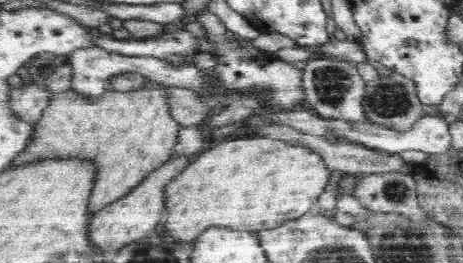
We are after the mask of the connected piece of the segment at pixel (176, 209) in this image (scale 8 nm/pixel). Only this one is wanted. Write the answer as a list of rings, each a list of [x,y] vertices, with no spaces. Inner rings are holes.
[[[252,135],[251,138],[237,138],[223,142],[207,150],[200,151],[199,157],[194,156],[191,163],[165,186],[165,233],[167,233],[168,238],[173,237],[177,243],[186,244],[190,247],[198,241],[199,235],[209,227],[231,227],[235,231],[263,231],[279,227],[286,221],[297,219],[304,213],[317,209],[317,199],[319,199],[319,195],[323,193],[329,181],[330,172],[324,159],[318,153],[306,147],[299,147],[298,145],[291,145],[284,141],[257,135]]]

